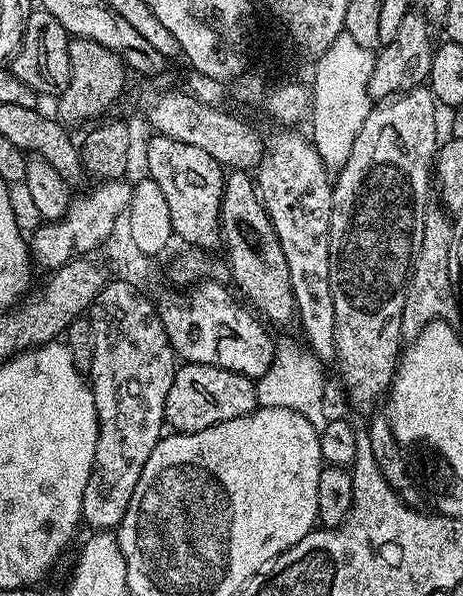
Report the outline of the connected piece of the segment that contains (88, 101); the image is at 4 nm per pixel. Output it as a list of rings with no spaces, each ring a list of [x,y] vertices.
[[[70,40],[68,48],[70,58],[70,81],[68,86],[57,97],[58,112],[56,116],[61,123],[67,126],[82,124],[85,120],[97,121],[108,108],[122,96],[126,88],[128,69],[125,60],[117,56],[112,50],[100,46],[95,40]]]

